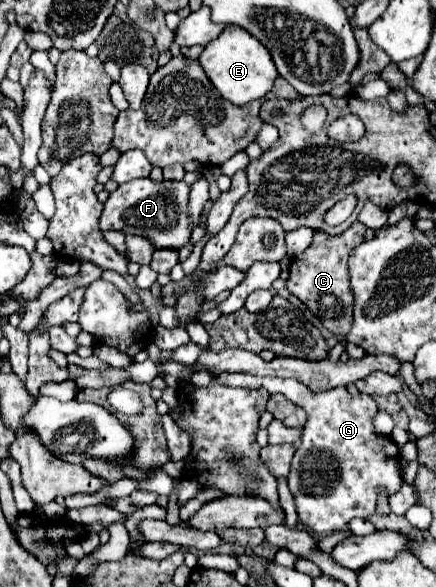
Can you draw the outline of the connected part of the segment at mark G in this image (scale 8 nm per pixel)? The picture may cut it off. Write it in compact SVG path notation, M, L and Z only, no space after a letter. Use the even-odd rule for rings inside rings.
M223 373L217 377L229 387L265 387L271 395L283 393L291 403L301 406L307 415L301 435L301 447L295 451L289 489L295 497L299 521L315 533L343 531L355 517L369 517L375 513L377 497L383 489L385 495L395 495L401 489L401 453L395 441L381 435L373 427L377 403L371 395L351 395L345 387L335 387L323 393L313 393L297 379L257 377ZM310 410L319 410L310 416Z

